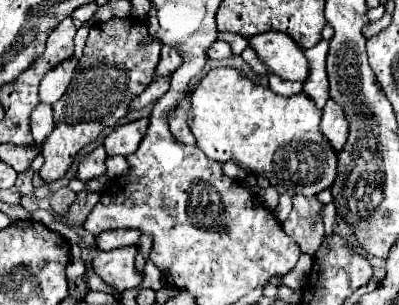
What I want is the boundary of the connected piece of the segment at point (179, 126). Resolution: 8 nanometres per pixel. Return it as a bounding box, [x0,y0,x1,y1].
[170,96,196,144]

